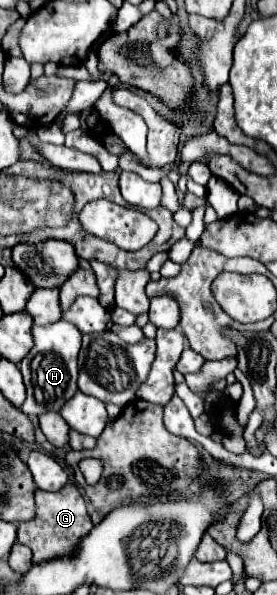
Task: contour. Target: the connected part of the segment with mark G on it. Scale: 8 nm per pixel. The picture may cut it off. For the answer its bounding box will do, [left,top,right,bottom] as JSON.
[17,484,93,564]

